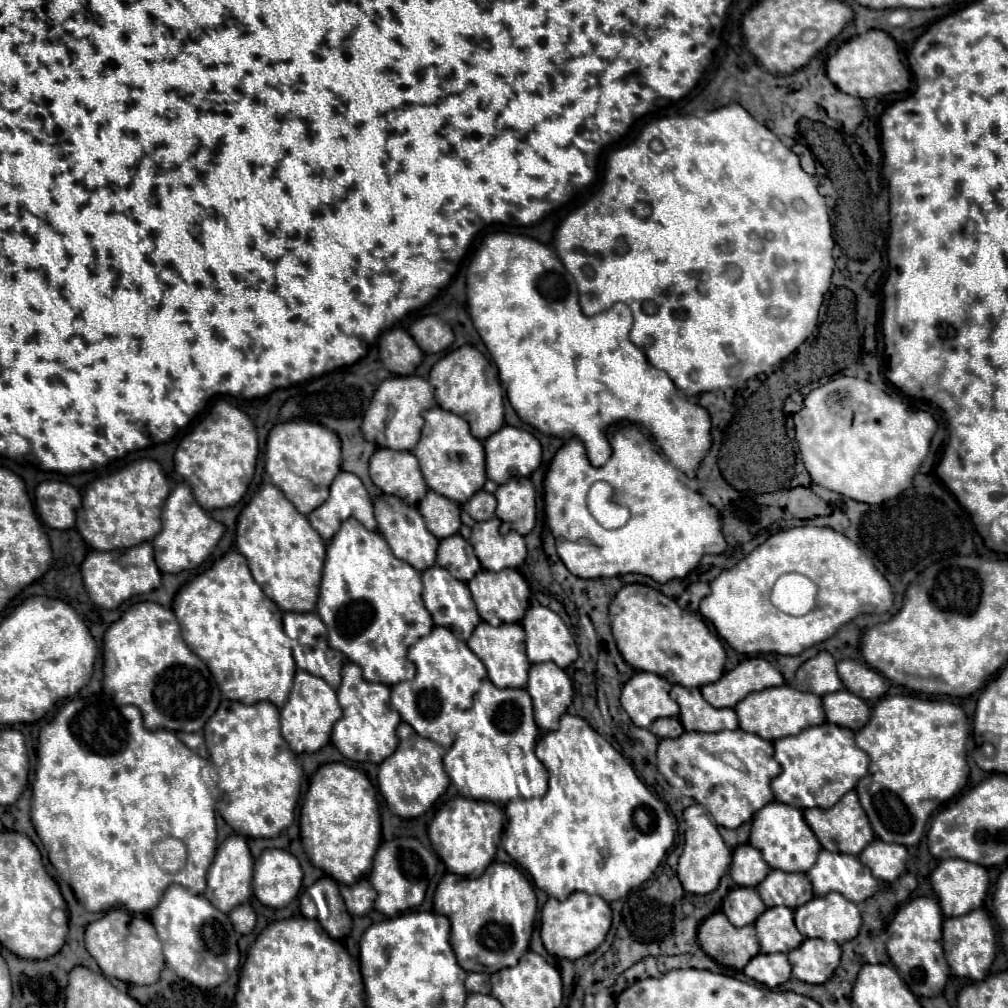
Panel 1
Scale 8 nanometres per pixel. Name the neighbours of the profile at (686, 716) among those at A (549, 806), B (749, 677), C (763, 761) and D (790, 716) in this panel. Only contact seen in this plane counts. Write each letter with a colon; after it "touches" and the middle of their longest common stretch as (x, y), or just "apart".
A: apart
B: touches (711, 703)
C: touches (711, 732)
D: touches (736, 717)

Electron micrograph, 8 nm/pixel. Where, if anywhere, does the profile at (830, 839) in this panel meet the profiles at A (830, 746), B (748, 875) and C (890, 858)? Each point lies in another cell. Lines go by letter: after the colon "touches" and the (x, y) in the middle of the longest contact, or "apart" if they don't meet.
A: touches (830, 806)
B: apart
C: touches (866, 846)

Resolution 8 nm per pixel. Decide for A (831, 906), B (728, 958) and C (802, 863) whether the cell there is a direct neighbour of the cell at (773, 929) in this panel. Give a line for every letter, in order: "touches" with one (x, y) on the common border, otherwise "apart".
A: touches (796, 926)
B: touches (757, 937)
C: apart

